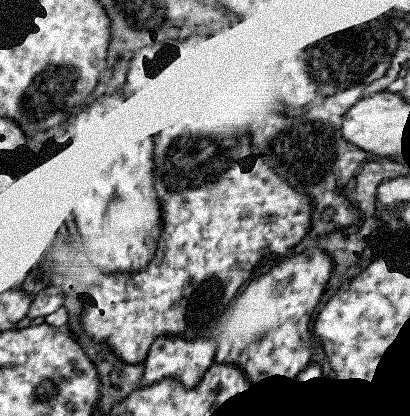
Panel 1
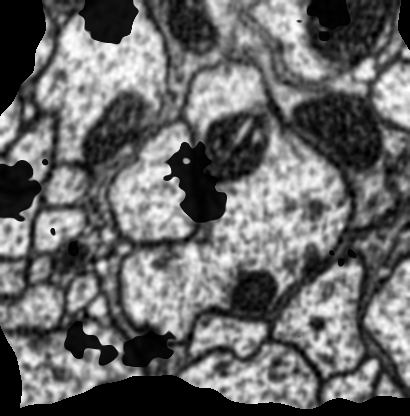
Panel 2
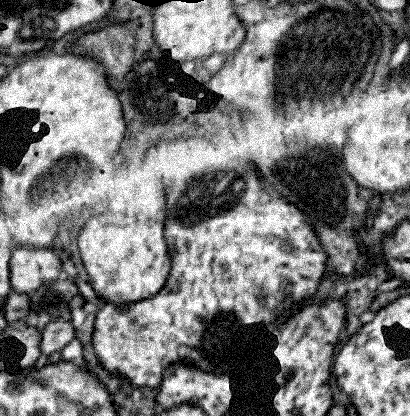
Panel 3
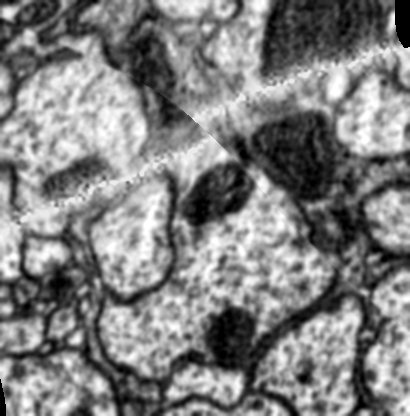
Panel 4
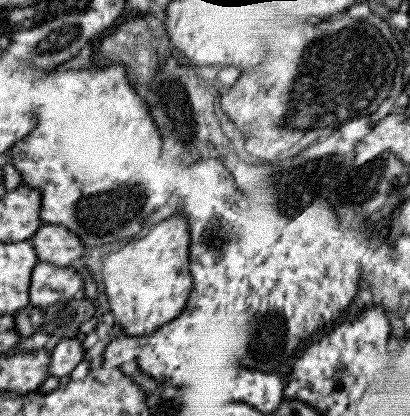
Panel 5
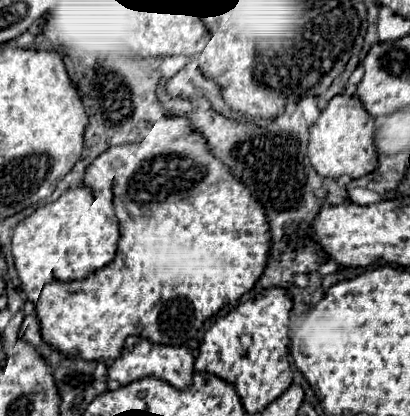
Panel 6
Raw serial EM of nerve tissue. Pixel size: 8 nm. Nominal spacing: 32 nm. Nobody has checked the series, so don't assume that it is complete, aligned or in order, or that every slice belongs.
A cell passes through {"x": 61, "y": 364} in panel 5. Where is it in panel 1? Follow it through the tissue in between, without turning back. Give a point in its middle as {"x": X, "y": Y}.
{"x": 50, "y": 299}

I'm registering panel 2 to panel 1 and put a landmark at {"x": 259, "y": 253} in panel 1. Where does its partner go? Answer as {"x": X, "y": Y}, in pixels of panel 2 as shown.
{"x": 307, "y": 254}

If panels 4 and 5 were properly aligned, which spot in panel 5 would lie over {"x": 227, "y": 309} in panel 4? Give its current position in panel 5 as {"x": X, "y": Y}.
{"x": 270, "y": 305}

